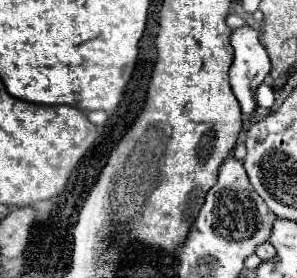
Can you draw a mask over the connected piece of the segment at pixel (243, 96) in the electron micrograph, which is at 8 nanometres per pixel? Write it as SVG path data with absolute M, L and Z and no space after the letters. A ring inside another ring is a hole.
M251 26L239 28L231 36L235 60L229 70L231 88L243 108L245 116L251 116L257 108L255 90L271 70L271 60L265 46L259 40L259 32Z

